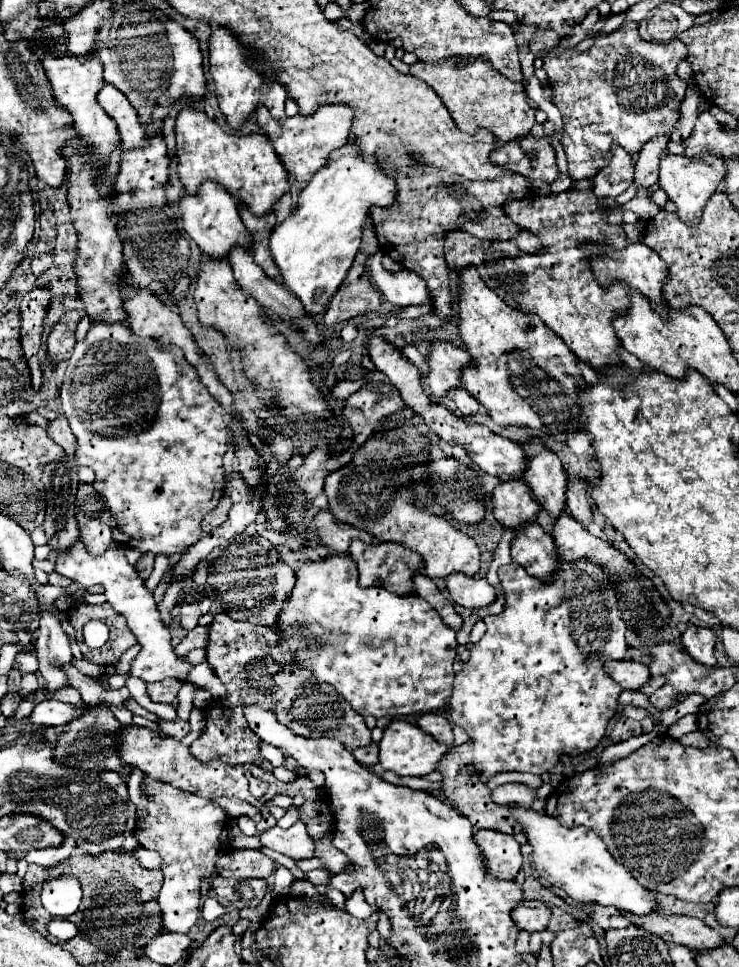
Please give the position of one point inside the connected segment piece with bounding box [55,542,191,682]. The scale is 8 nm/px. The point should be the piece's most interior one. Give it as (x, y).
(125, 591)

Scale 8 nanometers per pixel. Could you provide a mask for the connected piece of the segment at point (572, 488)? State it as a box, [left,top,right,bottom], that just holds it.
[567,478,591,522]

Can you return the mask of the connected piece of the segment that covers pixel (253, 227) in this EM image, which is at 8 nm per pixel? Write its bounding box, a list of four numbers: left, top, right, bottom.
[239,206,279,280]

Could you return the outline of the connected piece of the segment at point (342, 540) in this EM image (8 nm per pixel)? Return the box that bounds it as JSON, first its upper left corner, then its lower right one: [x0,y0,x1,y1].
[313,510,375,555]

